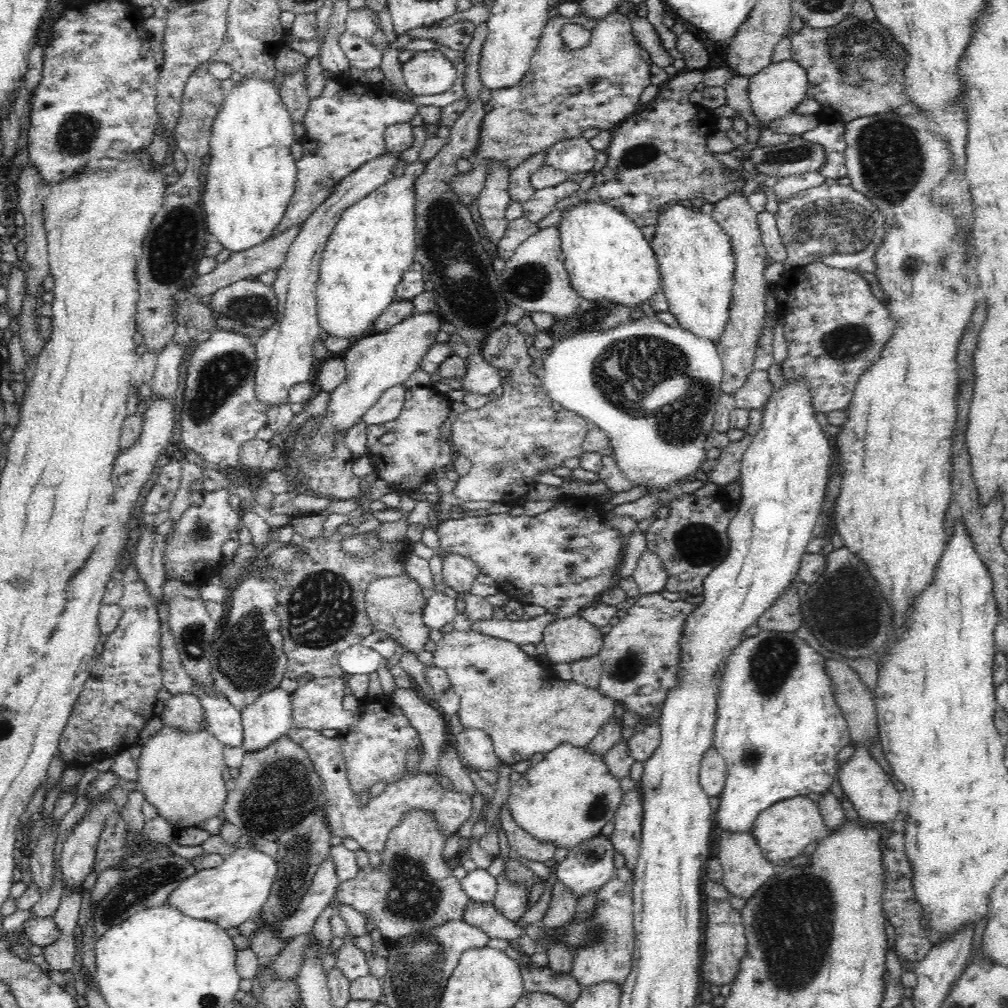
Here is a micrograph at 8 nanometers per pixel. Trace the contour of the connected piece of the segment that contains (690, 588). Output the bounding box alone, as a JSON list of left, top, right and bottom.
[647,493,734,596]

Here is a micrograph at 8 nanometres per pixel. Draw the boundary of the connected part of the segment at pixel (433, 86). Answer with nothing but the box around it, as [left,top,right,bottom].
[402,49,458,96]

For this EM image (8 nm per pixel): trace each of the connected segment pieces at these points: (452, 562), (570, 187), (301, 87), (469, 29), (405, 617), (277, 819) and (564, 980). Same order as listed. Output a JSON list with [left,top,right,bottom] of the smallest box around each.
[[442,553,480,595],[523,179,579,223],[283,70,311,122],[406,22,476,52],[365,574,433,654],[222,734,322,842],[521,963,583,1004]]

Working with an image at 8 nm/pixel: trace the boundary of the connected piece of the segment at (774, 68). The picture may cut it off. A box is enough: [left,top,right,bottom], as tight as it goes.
[748,58,808,126]

